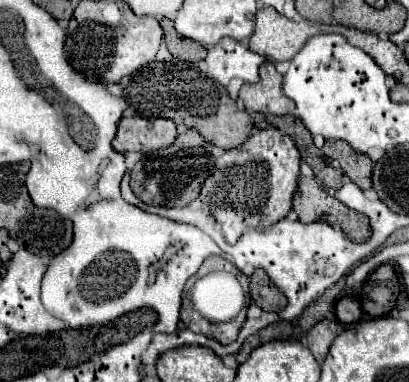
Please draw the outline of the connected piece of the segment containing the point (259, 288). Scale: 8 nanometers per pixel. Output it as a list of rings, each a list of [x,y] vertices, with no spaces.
[[[255,269],[249,281],[251,281],[251,299],[263,311],[279,311],[287,305],[285,295],[281,295],[281,291],[271,283],[271,279],[263,269]]]

